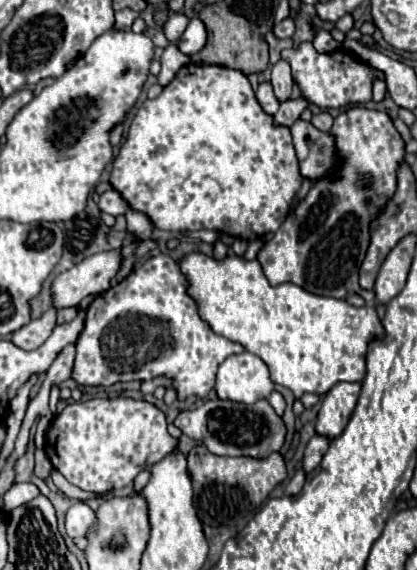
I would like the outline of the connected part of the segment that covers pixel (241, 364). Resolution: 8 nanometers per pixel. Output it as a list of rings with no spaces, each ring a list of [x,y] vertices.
[[[242,352],[228,356],[218,368],[216,392],[222,400],[254,404],[268,398],[272,390],[274,382],[270,380],[268,366],[256,354]]]

